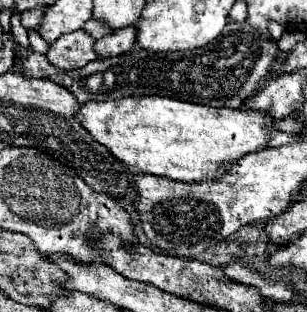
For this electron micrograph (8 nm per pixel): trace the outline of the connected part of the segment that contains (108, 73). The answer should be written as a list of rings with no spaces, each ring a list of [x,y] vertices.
[[[228,22],[226,30],[214,42],[210,42],[202,48],[192,48],[186,52],[150,52],[150,50],[142,50],[140,46],[134,46],[126,54],[110,56],[104,60],[94,60],[94,62],[88,62],[84,68],[76,68],[76,70],[68,70],[68,72],[52,66],[44,54],[38,54],[32,50],[26,52],[16,46],[16,56],[22,58],[22,62],[26,62],[24,76],[58,80],[74,96],[78,96],[80,104],[86,104],[90,100],[120,100],[126,96],[168,96],[168,98],[178,98],[178,100],[194,102],[194,104],[206,104],[206,106],[214,106],[214,108],[222,108],[222,106],[242,108],[244,102],[260,90],[260,82],[266,78],[272,64],[276,62],[278,42],[274,38],[264,38],[248,22],[242,22],[242,24]]]

